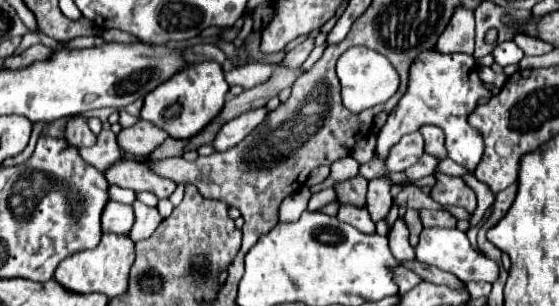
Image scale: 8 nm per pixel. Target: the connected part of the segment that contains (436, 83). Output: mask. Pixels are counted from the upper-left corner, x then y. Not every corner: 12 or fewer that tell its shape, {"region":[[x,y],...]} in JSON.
{"region":[[420,53],[376,143],[438,125],[474,171],[484,139],[468,115],[486,95],[474,57]]}

